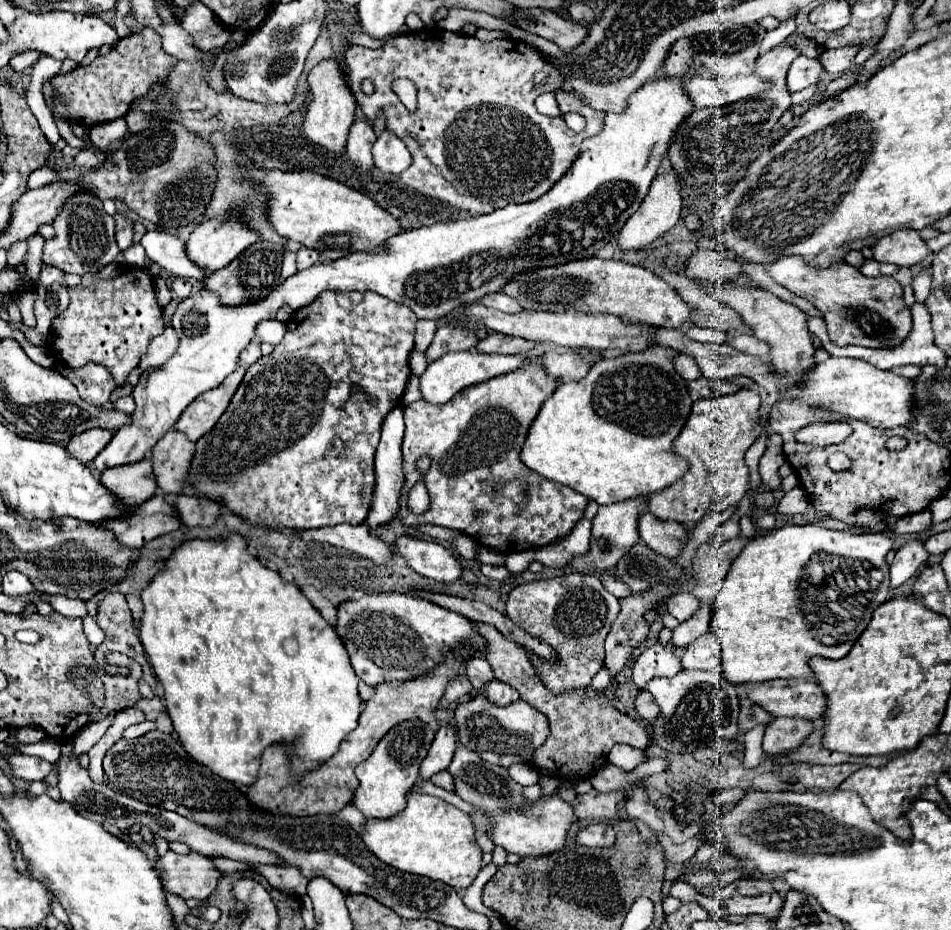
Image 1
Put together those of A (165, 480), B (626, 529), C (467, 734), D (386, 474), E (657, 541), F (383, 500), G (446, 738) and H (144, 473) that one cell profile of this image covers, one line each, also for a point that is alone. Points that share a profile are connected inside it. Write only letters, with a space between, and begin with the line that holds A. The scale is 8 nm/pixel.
A
B
C
D F
E
G
H

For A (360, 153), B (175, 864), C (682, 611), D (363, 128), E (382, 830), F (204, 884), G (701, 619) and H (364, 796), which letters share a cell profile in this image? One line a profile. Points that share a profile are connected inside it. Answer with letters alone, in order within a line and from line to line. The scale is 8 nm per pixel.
A D
B F
C
E
G
H

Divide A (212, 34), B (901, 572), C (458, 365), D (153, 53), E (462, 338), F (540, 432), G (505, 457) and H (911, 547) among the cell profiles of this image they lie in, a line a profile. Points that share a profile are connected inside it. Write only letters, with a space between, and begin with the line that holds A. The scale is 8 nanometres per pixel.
A
B H
C
D
E
F
G

